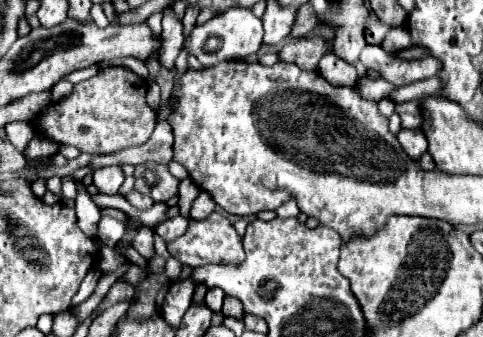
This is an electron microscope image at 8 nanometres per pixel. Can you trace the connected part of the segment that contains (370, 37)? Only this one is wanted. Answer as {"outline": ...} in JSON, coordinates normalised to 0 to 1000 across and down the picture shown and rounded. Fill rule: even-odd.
{"outline":[[[785,65],[762,68],[754,89],[758,122],[762,125],[762,131],[783,131],[793,113],[793,104],[797,104],[797,98],[810,83],[810,77]]]}

